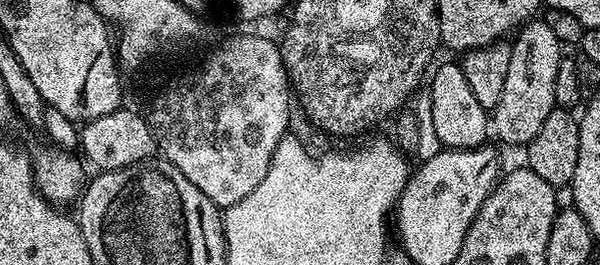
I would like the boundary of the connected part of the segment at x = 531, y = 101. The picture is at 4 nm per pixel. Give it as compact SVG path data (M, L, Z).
M533 19L523 26L515 34L516 41L511 42L512 54L510 55L510 67L506 67L506 87L502 87L502 99L498 99L498 107L491 110L490 129L500 141L508 145L520 145L526 147L538 135L542 123L546 123L546 115L557 108L554 99L554 79L558 75L558 67L562 60L560 54L560 37L541 19Z

